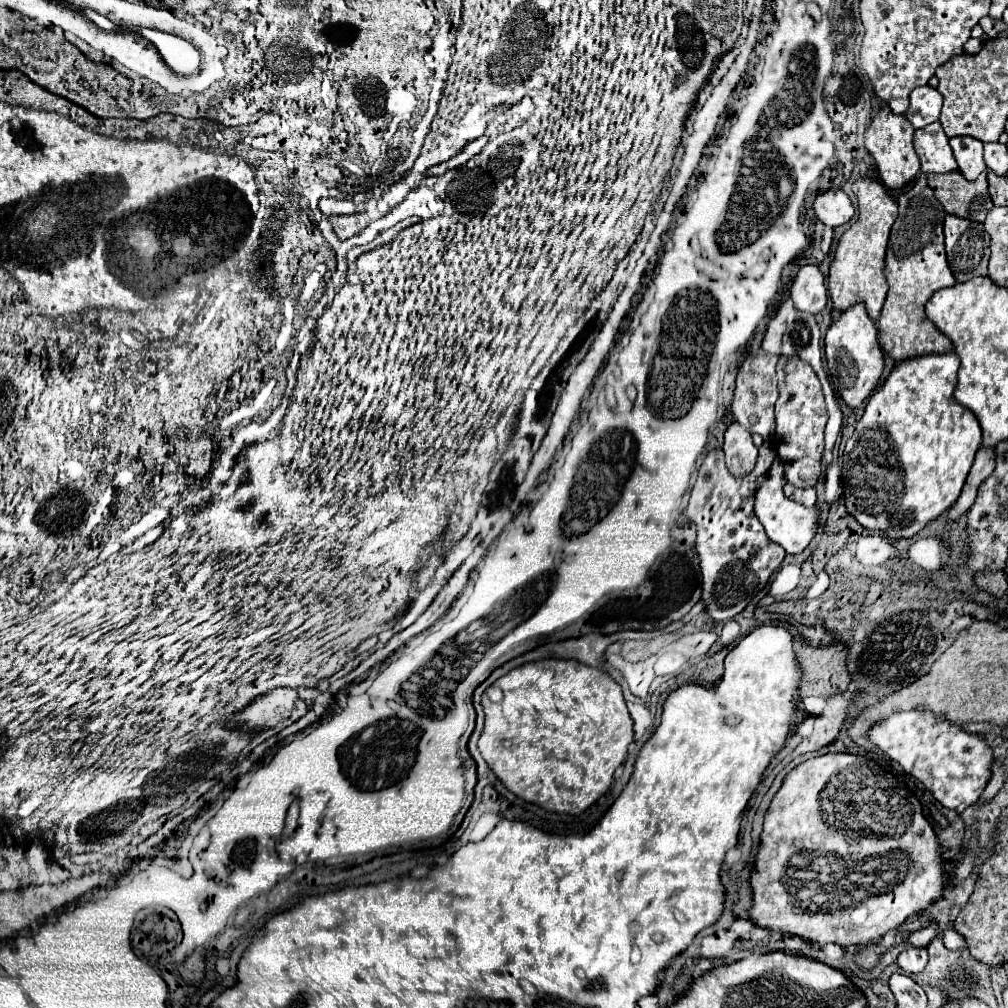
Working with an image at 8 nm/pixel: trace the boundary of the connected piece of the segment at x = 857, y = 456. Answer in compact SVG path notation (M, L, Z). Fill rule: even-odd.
M955 352L907 358L895 364L887 380L869 398L843 452L845 506L863 528L883 532L889 538L911 538L957 502L981 446L981 426L977 418L953 396L959 364Z

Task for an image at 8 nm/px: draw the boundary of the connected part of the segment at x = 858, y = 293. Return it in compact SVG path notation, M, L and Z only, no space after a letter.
M869 176L853 182L853 192L859 200L859 218L855 224L849 226L849 230L841 236L837 244L829 272L829 294L833 300L833 308L845 310L855 302L863 302L869 316L877 320L889 290L883 266L885 266L889 230L897 218L897 200L885 190L885 186L877 178Z

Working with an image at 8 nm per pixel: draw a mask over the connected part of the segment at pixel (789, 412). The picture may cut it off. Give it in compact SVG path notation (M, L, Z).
M779 358L777 362L777 388L779 388L779 400L775 404L775 420L777 420L777 428L775 428L775 452L783 462L795 462L797 458L815 458L821 460L823 454L823 430L825 424L829 420L827 414L827 406L825 406L825 396L821 390L821 382L817 378L817 374L813 372L811 366L807 366L807 362L803 362L801 358Z

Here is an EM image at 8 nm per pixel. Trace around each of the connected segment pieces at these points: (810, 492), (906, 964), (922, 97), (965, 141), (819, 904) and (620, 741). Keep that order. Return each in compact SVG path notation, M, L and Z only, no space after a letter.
M797 488L795 494L791 496L795 502L803 504L803 506L813 506L817 502L817 494L815 488Z
M907 944L905 950L899 954L897 964L901 966L903 972L907 974L917 974L927 966L927 948L917 948Z
M921 86L911 92L911 104L905 116L915 128L925 128L927 124L939 120L941 106L943 106L943 96L937 92L937 88Z
M955 136L949 140L959 170L967 180L975 180L981 172L987 170L983 162L983 142L971 136Z
M825 754L817 758L809 758L807 762L795 766L783 780L783 786L775 794L769 810L765 812L765 824L761 834L761 850L757 856L755 870L751 874L751 886L753 886L753 906L749 910L751 920L757 926L769 926L773 932L783 932L791 936L799 936L809 942L817 944L829 944L835 942L839 946L851 946L851 944L869 944L879 940L885 932L899 928L905 924L907 918L921 914L931 904L941 900L947 892L949 884L949 870L945 868L947 860L941 854L939 838L933 830L933 826L923 816L921 802L917 796L889 770L879 766L875 760L855 754Z
M537 660L513 668L495 682L503 690L501 702L491 702L483 694L485 728L479 750L495 776L519 798L539 804L549 812L581 814L613 782L613 772L623 764L627 746L633 742L633 720L625 706L621 686L605 672L577 660Z

